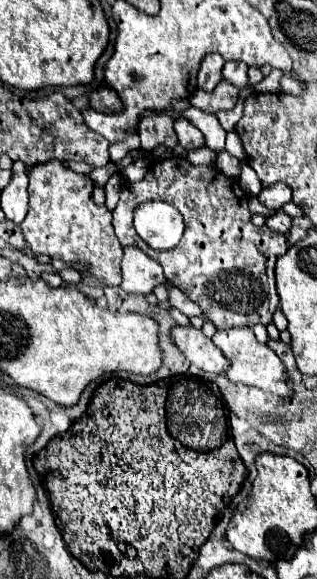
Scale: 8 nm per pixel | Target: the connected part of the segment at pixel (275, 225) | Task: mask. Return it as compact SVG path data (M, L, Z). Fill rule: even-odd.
M277 211L273 217L267 217L267 227L269 227L271 231L275 231L275 233L283 233L283 235L287 235L289 229L291 229L291 225L293 225L291 217L285 215L283 211Z

